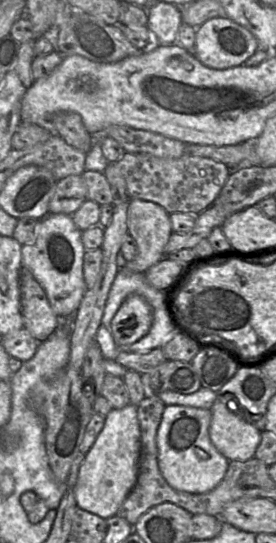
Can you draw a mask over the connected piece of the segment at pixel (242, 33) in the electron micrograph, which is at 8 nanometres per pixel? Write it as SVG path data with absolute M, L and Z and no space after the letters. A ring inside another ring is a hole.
M212 18L196 28L194 55L212 69L240 66L259 48L249 30L228 18Z

